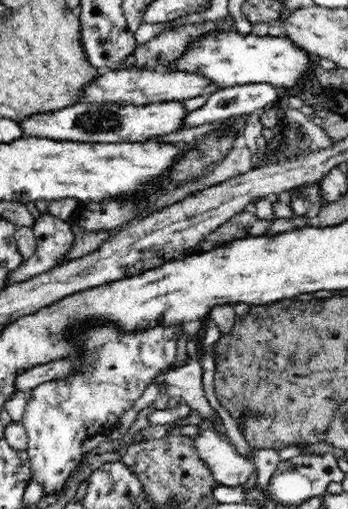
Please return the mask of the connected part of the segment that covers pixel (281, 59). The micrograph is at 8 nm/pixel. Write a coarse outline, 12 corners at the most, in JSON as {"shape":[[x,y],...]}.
{"shape":[[213,32],[167,69],[219,88],[293,88],[313,70],[287,36]]}

